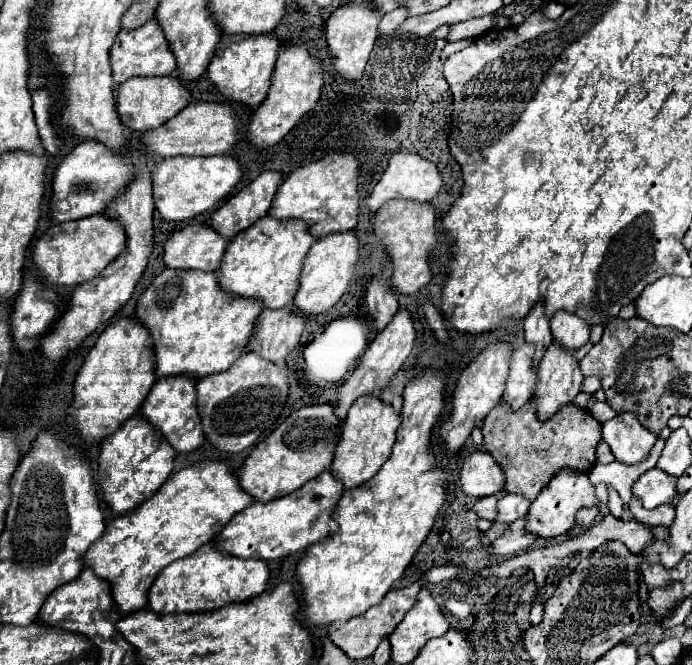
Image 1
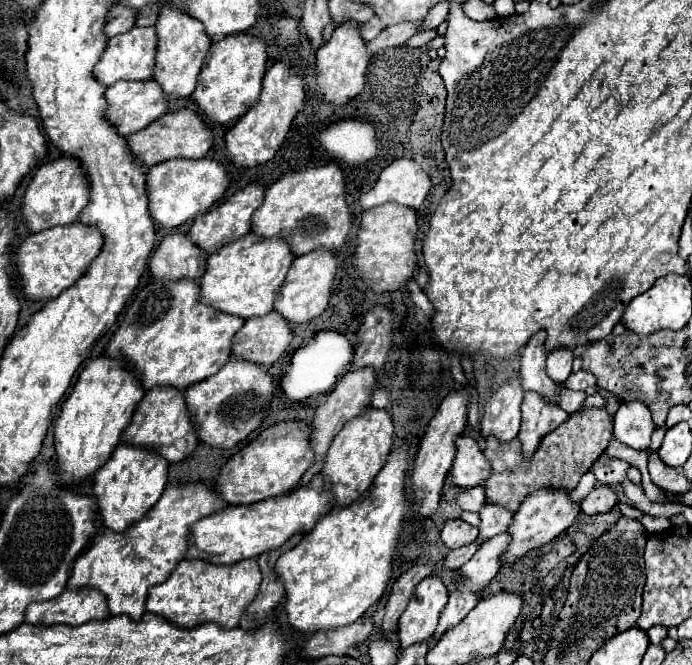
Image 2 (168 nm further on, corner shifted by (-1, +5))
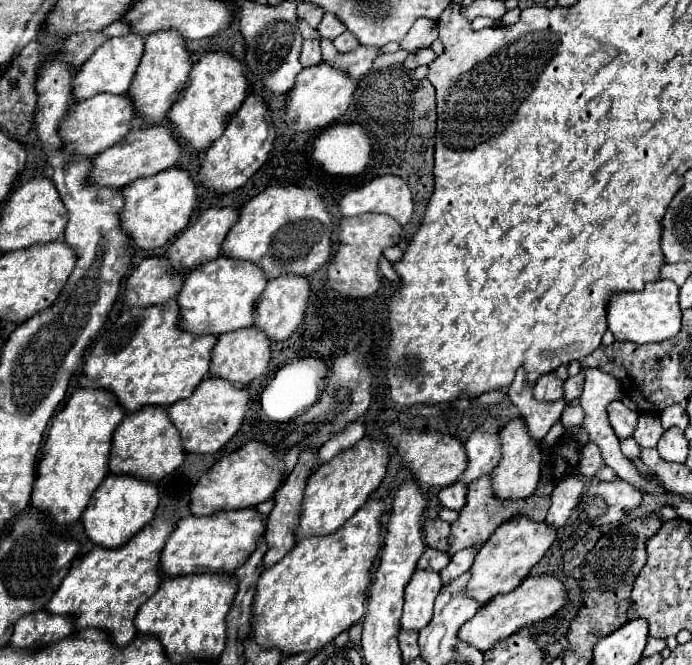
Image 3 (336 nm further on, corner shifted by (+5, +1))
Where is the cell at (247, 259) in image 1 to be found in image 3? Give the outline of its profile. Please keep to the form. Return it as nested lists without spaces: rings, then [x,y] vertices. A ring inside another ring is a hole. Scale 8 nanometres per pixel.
[[[218,256],[216,260],[192,270],[184,280],[180,294],[176,296],[180,308],[180,328],[190,334],[224,334],[252,326],[254,304],[266,286],[266,276],[244,260],[232,260]]]

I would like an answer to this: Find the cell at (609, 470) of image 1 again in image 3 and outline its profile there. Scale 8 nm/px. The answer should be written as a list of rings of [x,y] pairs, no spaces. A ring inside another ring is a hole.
[[[578,474],[562,478],[560,484],[556,482],[556,486],[552,490],[552,504],[546,514],[548,526],[560,528],[566,524],[572,508],[578,504],[582,488],[584,488],[584,482],[582,482],[582,476],[578,476]]]

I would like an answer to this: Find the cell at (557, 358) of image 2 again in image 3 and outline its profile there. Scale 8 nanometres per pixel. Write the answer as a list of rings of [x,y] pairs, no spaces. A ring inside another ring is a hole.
[[[548,374],[548,376],[540,376],[540,380],[534,386],[534,398],[538,402],[556,402],[560,398],[564,398],[564,390],[562,390],[562,380],[556,378],[556,374]]]

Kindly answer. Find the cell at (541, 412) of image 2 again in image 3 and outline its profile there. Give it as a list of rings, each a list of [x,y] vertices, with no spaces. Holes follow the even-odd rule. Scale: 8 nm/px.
[[[512,420],[500,432],[500,450],[502,458],[498,466],[492,470],[492,490],[494,496],[500,500],[524,500],[536,492],[540,480],[540,462],[542,454],[532,440],[528,440],[528,428],[524,428],[522,420]]]

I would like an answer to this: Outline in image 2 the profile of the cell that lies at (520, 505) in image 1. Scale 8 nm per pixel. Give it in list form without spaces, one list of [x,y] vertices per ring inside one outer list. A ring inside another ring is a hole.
[[[486,504],[486,508],[482,508],[480,512],[480,534],[478,538],[480,540],[488,540],[500,532],[506,532],[508,526],[512,524],[512,518],[514,518],[514,512],[504,508],[504,506],[498,506],[498,504]]]

